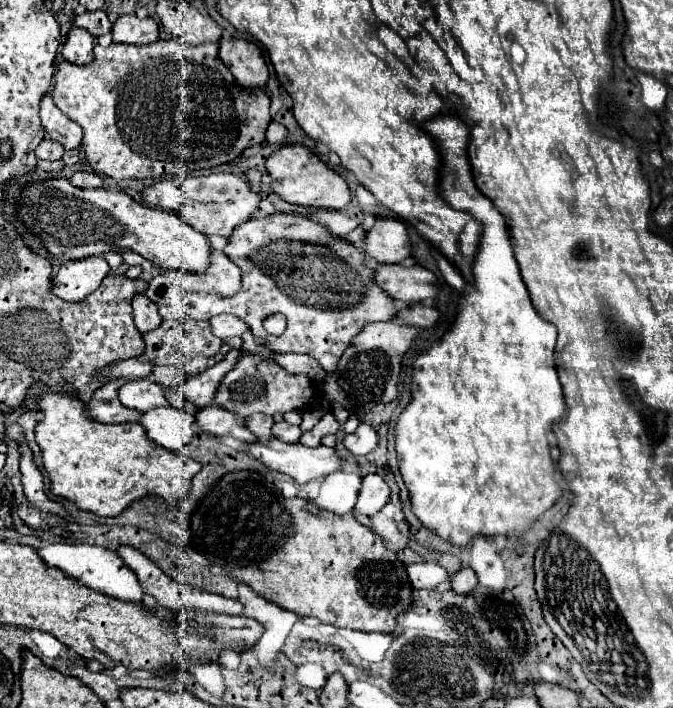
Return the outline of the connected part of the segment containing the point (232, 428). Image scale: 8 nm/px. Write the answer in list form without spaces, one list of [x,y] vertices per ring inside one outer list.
[[[213,404],[199,408],[195,414],[195,422],[207,434],[233,436],[235,440],[241,440],[241,442],[257,442],[257,438],[251,432],[247,432],[243,418]]]

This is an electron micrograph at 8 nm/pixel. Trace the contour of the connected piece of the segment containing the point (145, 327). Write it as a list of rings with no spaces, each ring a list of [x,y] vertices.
[[[137,294],[133,300],[133,318],[135,318],[135,326],[141,334],[147,334],[155,328],[159,328],[159,324],[163,322],[157,306],[145,296],[145,294]]]

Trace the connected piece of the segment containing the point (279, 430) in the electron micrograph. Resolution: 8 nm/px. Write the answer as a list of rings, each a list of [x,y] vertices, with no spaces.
[[[285,420],[283,422],[277,422],[273,428],[271,428],[271,434],[283,442],[299,442],[299,436],[303,434],[299,426],[291,426],[287,424]]]

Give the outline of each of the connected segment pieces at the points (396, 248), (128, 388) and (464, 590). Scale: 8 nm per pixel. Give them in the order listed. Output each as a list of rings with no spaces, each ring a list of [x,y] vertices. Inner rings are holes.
[[[377,218],[375,224],[365,232],[363,242],[363,252],[383,264],[403,262],[411,254],[407,228],[395,218]]]
[[[143,378],[143,380],[133,380],[127,382],[125,386],[119,388],[119,400],[123,406],[137,410],[141,414],[149,412],[151,408],[167,406],[169,402],[163,396],[163,390],[159,384]]]
[[[459,568],[449,578],[449,582],[451,582],[451,590],[453,592],[457,592],[457,594],[469,594],[475,588],[475,584],[477,584],[477,576],[475,576],[475,572],[471,568]]]

